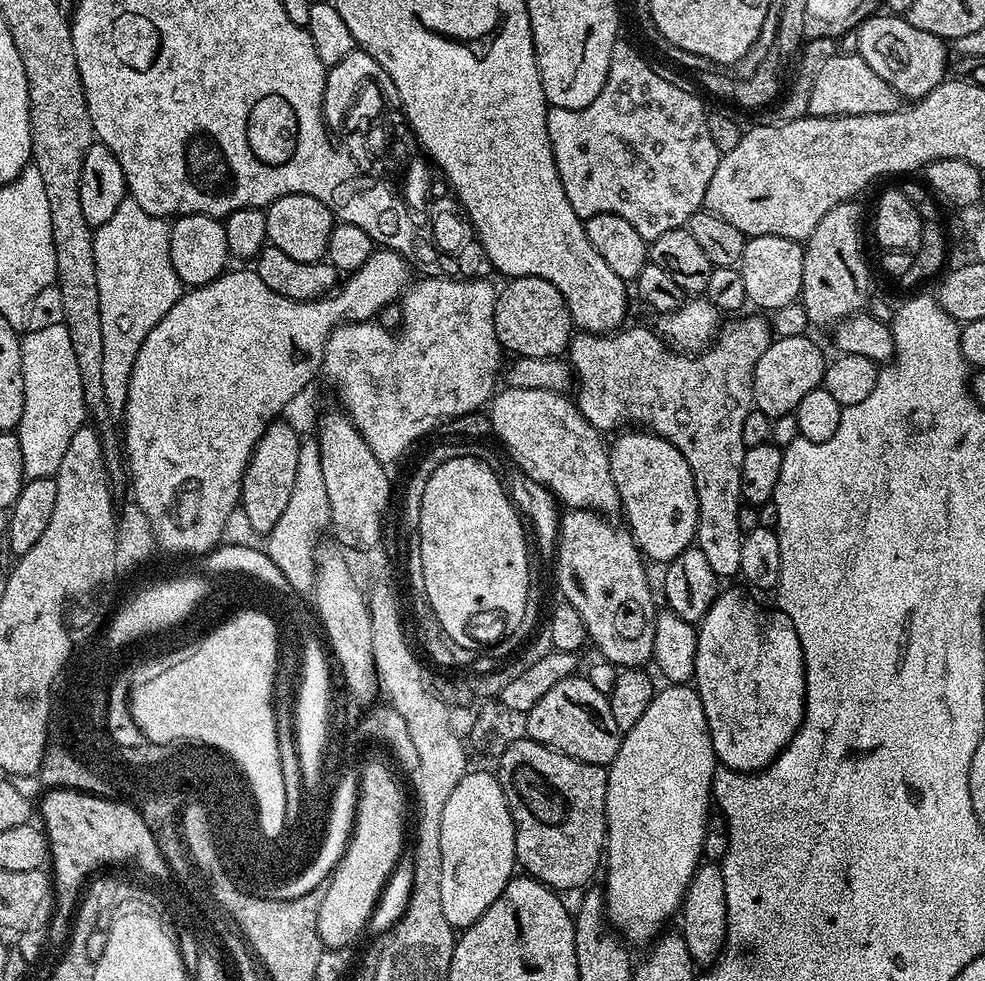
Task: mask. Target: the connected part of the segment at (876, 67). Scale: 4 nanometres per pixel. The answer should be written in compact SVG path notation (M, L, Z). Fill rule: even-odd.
M887 14L888 16L872 16L860 28L856 40L860 43L858 55L864 59L866 66L891 86L901 97L922 98L928 92L934 91L938 85L945 83L944 67L948 64L949 45L939 36L930 34L926 30L918 30L907 18L900 14Z

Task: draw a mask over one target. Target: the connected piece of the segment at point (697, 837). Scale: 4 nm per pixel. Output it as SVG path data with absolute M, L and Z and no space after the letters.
M668 684L661 692L659 689L650 706L646 706L646 714L634 722L629 732L623 733L618 754L608 768L604 795L606 843L602 848L605 871L602 901L608 924L626 939L647 945L657 939L659 928L679 913L690 878L702 860L710 819L708 804L710 808L714 800L712 779L717 771L716 751L702 698L695 687L688 684Z

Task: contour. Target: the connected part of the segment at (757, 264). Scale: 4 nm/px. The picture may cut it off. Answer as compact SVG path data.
M754 236L745 239L738 267L742 282L746 285L748 304L775 310L797 303L802 290L803 265L804 244L799 239L790 236Z

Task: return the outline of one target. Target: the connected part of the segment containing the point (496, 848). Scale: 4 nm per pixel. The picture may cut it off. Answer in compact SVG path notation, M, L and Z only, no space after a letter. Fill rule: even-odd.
M473 769L459 780L444 804L439 838L439 898L442 914L449 925L463 930L500 897L516 870L513 816L500 779L493 771Z

